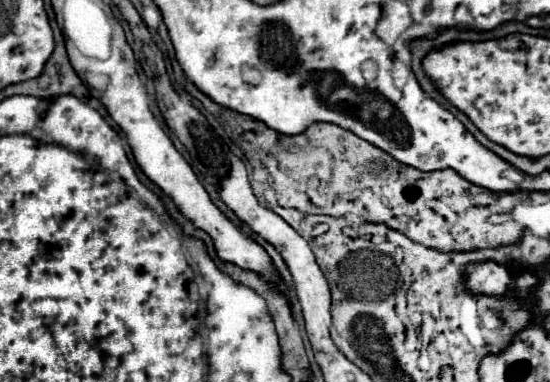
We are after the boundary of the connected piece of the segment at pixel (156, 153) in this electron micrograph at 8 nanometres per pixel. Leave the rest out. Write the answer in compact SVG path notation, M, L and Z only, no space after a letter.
M111 19L113 23L113 51L111 57L105 61L99 59L85 59L85 57L69 57L71 67L75 69L75 73L81 77L83 73L103 73L109 77L109 85L105 91L91 91L91 95L95 99L99 99L105 109L109 111L111 119L125 131L129 147L135 155L137 165L141 167L141 171L163 191L167 193L173 203L177 205L177 209L201 231L205 231L215 247L215 253L221 261L225 263L233 263L243 271L253 271L259 275L261 281L265 281L267 285L271 285L271 289L279 295L287 295L287 287L281 281L279 273L273 271L273 261L267 255L267 251L255 243L253 239L249 239L247 235L243 235L211 201L211 197L207 195L205 187L199 183L199 179L195 177L191 165L183 159L183 155L175 149L175 145L171 143L169 135L161 129L161 125L157 123L157 119L153 117L151 109L149 109L149 97L145 91L145 85L139 81L139 75L135 71L135 57L131 47L125 41L125 33L123 27L119 25L117 19Z

